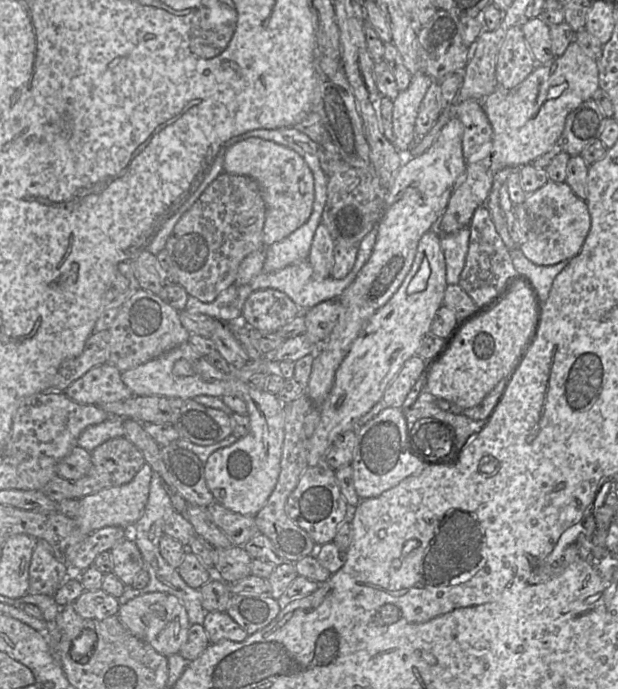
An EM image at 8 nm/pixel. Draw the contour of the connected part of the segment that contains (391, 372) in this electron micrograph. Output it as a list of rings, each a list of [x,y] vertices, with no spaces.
[[[433,228],[419,240],[412,267],[397,292],[369,319],[337,369],[333,387],[319,407],[320,422],[310,441],[308,467],[325,458],[329,445],[338,434],[361,428],[357,426],[357,420],[383,398],[404,363],[418,354],[422,339],[431,332],[435,313],[443,304],[447,286],[441,234]]]

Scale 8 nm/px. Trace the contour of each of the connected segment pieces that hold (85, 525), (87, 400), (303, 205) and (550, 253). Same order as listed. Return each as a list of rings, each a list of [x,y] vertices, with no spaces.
[[[145,463],[134,478],[121,486],[103,489],[80,499],[77,521],[84,536],[107,526],[131,528],[143,515],[149,497],[153,470]]]
[[[104,363],[93,367],[74,381],[64,394],[78,404],[102,406],[130,398],[131,391],[123,383],[122,372]]]
[[[249,138],[225,148],[223,170],[228,174],[252,178],[258,183],[266,209],[262,231],[266,247],[283,240],[309,219],[314,201],[314,177],[304,159],[294,150],[260,138]]]
[[[548,181],[527,195],[524,203],[528,212],[527,239],[519,245],[523,254],[534,264],[554,265],[571,260],[582,249],[591,227],[586,200],[575,195],[566,182]]]

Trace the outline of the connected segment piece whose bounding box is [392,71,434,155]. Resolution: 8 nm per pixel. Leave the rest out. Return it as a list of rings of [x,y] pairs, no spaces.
[[[422,71],[412,76],[408,87],[393,100],[392,144],[403,155],[407,154],[418,138],[415,122],[419,106],[434,80]]]

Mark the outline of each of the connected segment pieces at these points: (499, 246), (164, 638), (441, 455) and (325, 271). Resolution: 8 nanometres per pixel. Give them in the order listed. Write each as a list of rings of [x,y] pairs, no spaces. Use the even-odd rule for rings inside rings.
[[[486,204],[479,206],[469,223],[470,238],[465,266],[460,274],[459,285],[475,304],[486,302],[503,286],[506,279],[516,273],[510,251],[496,230],[491,211]]]
[[[150,592],[129,600],[120,605],[118,618],[134,636],[165,656],[179,654],[188,639],[191,626],[187,611],[180,600],[166,592]]]
[[[425,385],[413,405],[404,411],[411,450],[428,464],[430,461],[454,461],[464,445],[486,423],[484,420],[472,420],[462,414],[444,411],[438,407],[436,400]]]
[[[319,224],[311,244],[307,261],[319,278],[330,275],[334,262],[335,243],[323,224]]]

